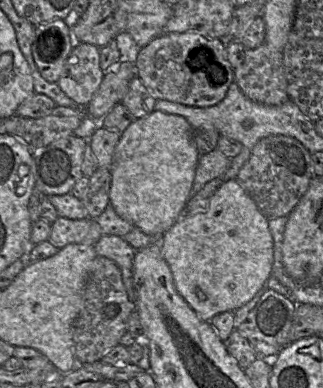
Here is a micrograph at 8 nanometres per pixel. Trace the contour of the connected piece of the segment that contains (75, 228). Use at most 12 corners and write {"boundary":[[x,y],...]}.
{"boundary":[[58,216],[49,240],[58,249],[68,244],[95,246],[101,227],[94,218]]}

